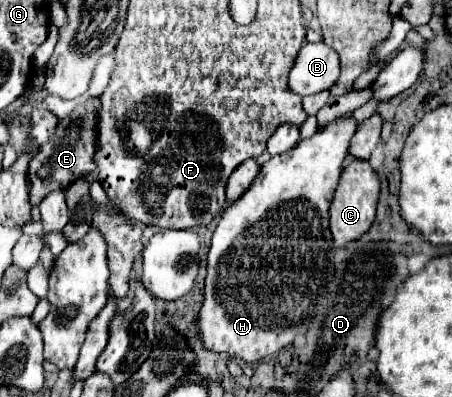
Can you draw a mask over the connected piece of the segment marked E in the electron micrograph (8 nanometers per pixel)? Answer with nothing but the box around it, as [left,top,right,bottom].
[28,98,100,206]

